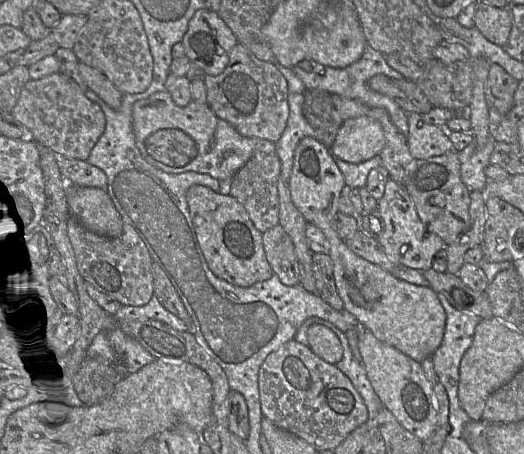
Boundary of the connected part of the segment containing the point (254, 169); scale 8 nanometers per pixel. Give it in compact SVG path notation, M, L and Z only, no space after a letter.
M255 153L232 177L229 195L246 210L255 228L264 233L279 225L278 180L281 162L277 154Z

